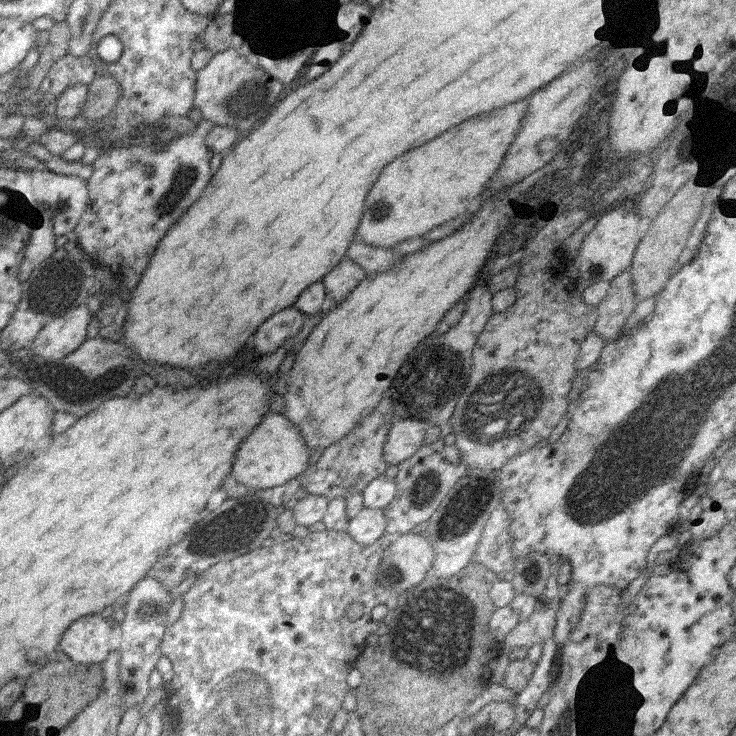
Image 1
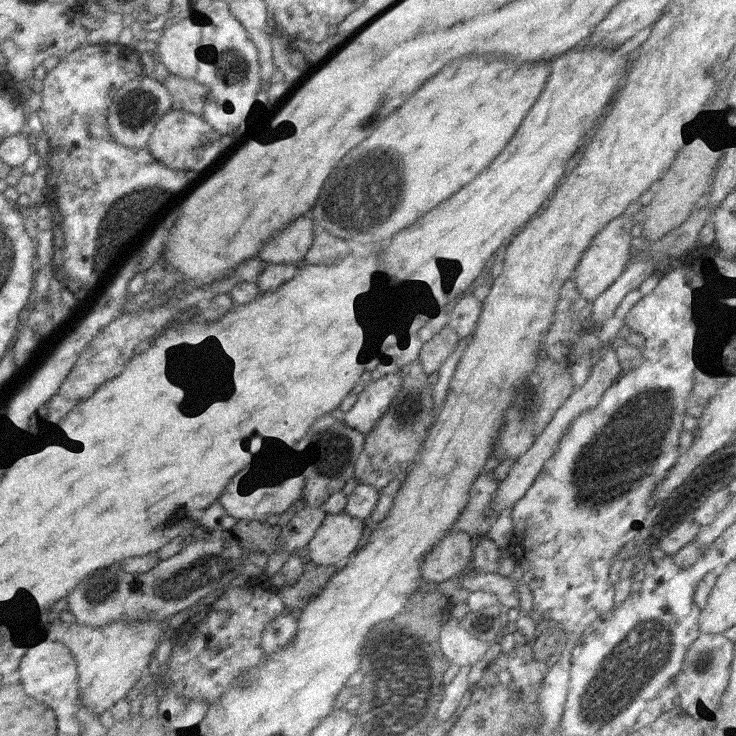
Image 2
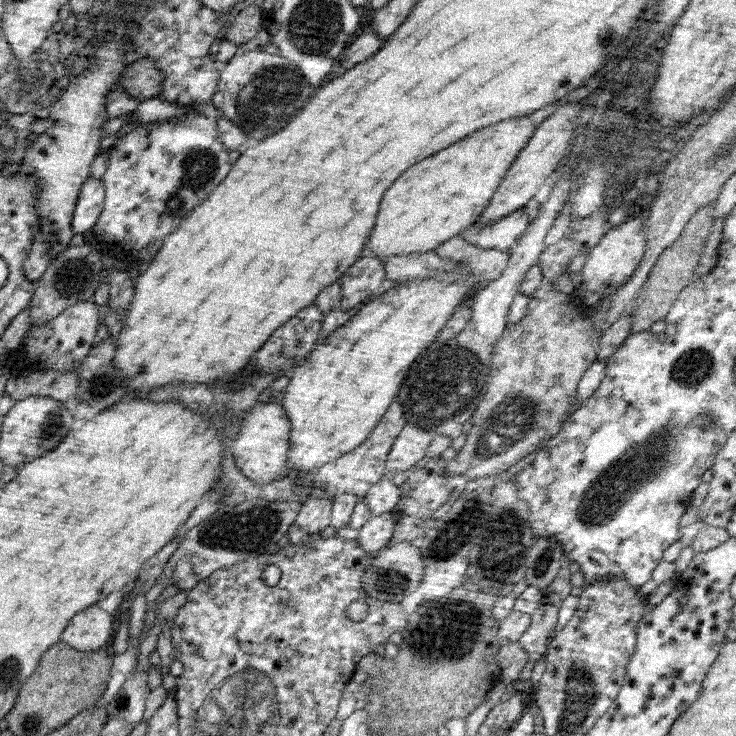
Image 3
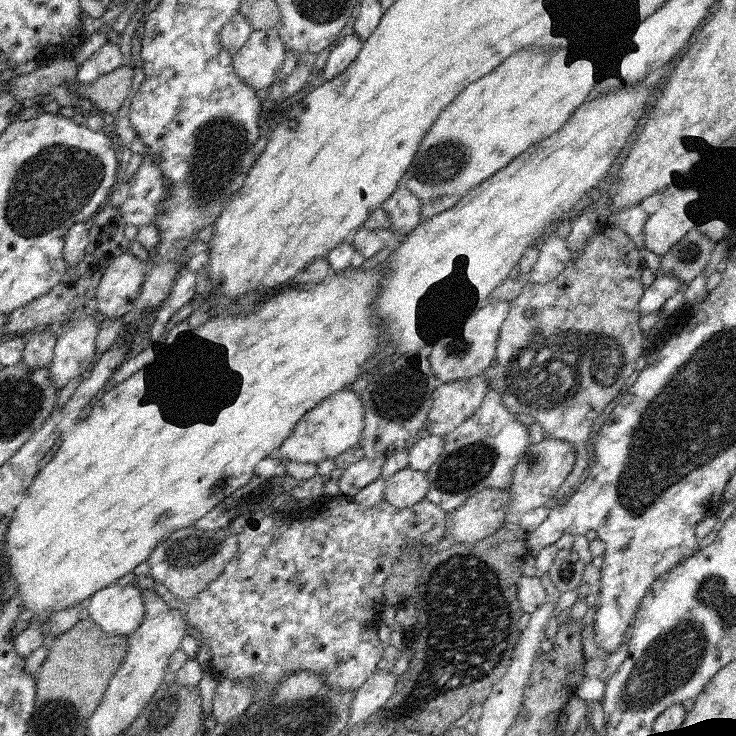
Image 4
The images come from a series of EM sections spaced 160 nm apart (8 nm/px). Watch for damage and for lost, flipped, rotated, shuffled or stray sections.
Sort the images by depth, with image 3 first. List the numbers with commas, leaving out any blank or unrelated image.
3, 1, 4, 2

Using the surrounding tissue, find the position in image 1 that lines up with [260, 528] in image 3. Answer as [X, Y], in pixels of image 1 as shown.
[254, 528]

